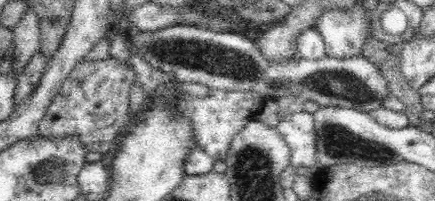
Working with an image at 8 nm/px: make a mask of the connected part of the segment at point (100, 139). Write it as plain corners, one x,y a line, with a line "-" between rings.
113,56
78,62
38,123
38,133
56,139
75,135
88,151
106,153
132,123
129,103
136,83
138,79
134,68

